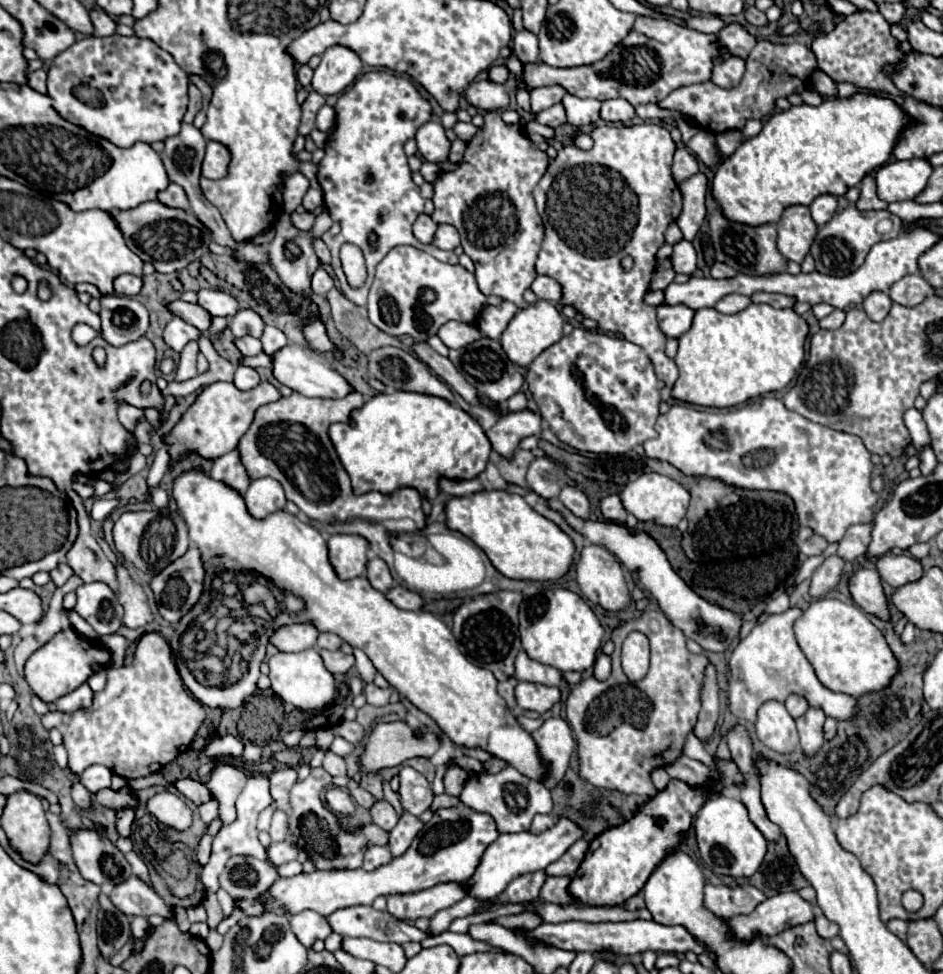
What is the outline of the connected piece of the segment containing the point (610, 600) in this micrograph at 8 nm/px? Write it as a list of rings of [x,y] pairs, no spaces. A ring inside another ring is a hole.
[[[585,545],[575,571],[579,589],[591,603],[607,611],[621,611],[631,603],[621,563],[601,545]]]

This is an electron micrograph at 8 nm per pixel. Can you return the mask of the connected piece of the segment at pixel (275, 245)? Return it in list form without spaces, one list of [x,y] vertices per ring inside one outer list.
[[[281,215],[279,221],[275,223],[277,235],[275,239],[267,245],[267,257],[269,257],[269,265],[277,271],[281,283],[285,287],[289,287],[289,291],[293,291],[295,295],[299,295],[301,299],[307,299],[307,295],[311,293],[311,277],[319,267],[319,259],[311,247],[311,241],[315,237],[321,235],[321,231],[317,229],[317,225],[311,231],[299,231],[291,225],[289,215]]]

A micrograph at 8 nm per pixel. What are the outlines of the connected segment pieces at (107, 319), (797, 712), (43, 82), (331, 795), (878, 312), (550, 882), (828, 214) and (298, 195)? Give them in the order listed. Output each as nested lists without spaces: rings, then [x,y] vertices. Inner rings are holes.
[[[105,295],[101,297],[101,335],[111,345],[125,345],[129,341],[145,335],[149,327],[147,309],[131,297],[125,295]]]
[[[789,695],[787,699],[785,699],[785,707],[787,707],[787,711],[791,713],[791,717],[801,717],[805,711],[807,711],[807,699],[801,699],[801,695]]]
[[[43,69],[33,71],[33,73],[29,75],[29,87],[33,87],[37,93],[47,95],[47,73],[45,73]]]
[[[331,787],[329,791],[327,791],[327,803],[329,803],[329,807],[333,809],[333,811],[341,811],[341,813],[353,813],[353,801],[351,801],[351,797],[349,797],[349,793],[347,791],[341,791],[341,789],[337,789],[337,787]]]
[[[873,291],[865,301],[863,301],[863,309],[869,315],[869,319],[873,321],[883,321],[891,309],[891,299],[887,293],[883,291]]]
[[[547,877],[541,893],[539,893],[539,901],[541,903],[555,903],[555,905],[575,905],[575,907],[583,907],[577,899],[573,899],[573,895],[567,891],[571,883],[571,877]]]
[[[821,195],[821,197],[817,197],[817,199],[809,205],[809,209],[811,209],[813,221],[815,221],[819,227],[823,227],[823,225],[829,223],[829,219],[835,215],[835,211],[837,211],[837,199],[835,199],[833,195]]]
[[[291,173],[285,179],[285,187],[283,187],[283,207],[287,213],[293,213],[297,209],[297,205],[301,205],[301,199],[305,195],[305,191],[309,189],[309,179],[301,173]]]

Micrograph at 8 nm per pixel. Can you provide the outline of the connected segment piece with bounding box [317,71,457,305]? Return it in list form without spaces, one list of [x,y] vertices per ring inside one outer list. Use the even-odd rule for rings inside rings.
[[[369,71],[339,97],[335,103],[335,113],[335,129],[325,143],[325,157],[319,163],[317,181],[323,189],[325,207],[333,219],[331,229],[325,231],[321,239],[331,251],[331,265],[341,283],[343,295],[355,305],[365,305],[375,267],[397,245],[411,245],[443,263],[457,265],[457,255],[453,251],[443,251],[435,245],[423,245],[411,231],[417,215],[423,213],[423,197],[411,179],[403,143],[415,137],[417,127],[433,117],[429,101],[419,95],[407,77],[395,75],[391,71]],[[367,173],[373,175],[371,183],[367,183]],[[371,231],[379,235],[375,251],[369,249],[367,243]],[[343,243],[353,243],[363,251],[367,265],[367,281],[363,287],[353,289],[347,283],[339,261],[339,249]]]

